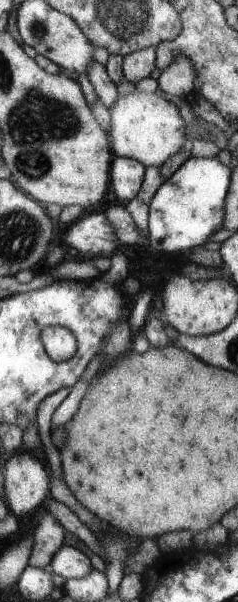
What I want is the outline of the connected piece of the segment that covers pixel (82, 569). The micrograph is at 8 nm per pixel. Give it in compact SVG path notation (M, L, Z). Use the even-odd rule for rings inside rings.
M63 544L62 548L55 553L49 568L55 575L61 575L67 580L83 579L93 571L89 557L79 549L67 544Z

